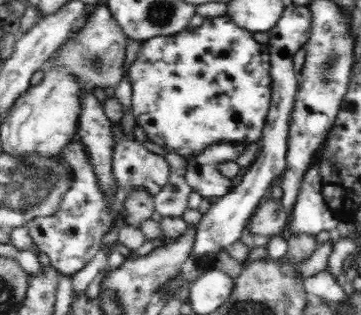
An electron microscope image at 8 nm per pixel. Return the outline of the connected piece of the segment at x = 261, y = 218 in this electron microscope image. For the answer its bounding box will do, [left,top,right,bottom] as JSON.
[249,197,288,239]

